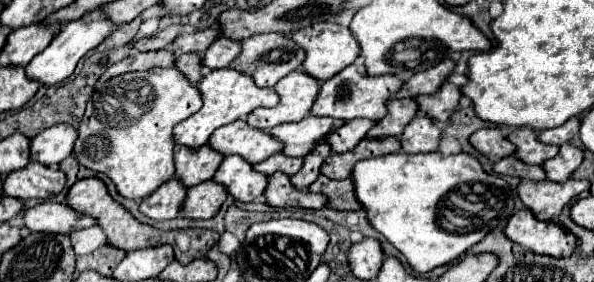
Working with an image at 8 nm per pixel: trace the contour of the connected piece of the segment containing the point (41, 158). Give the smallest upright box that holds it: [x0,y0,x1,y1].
[30,123,76,167]

